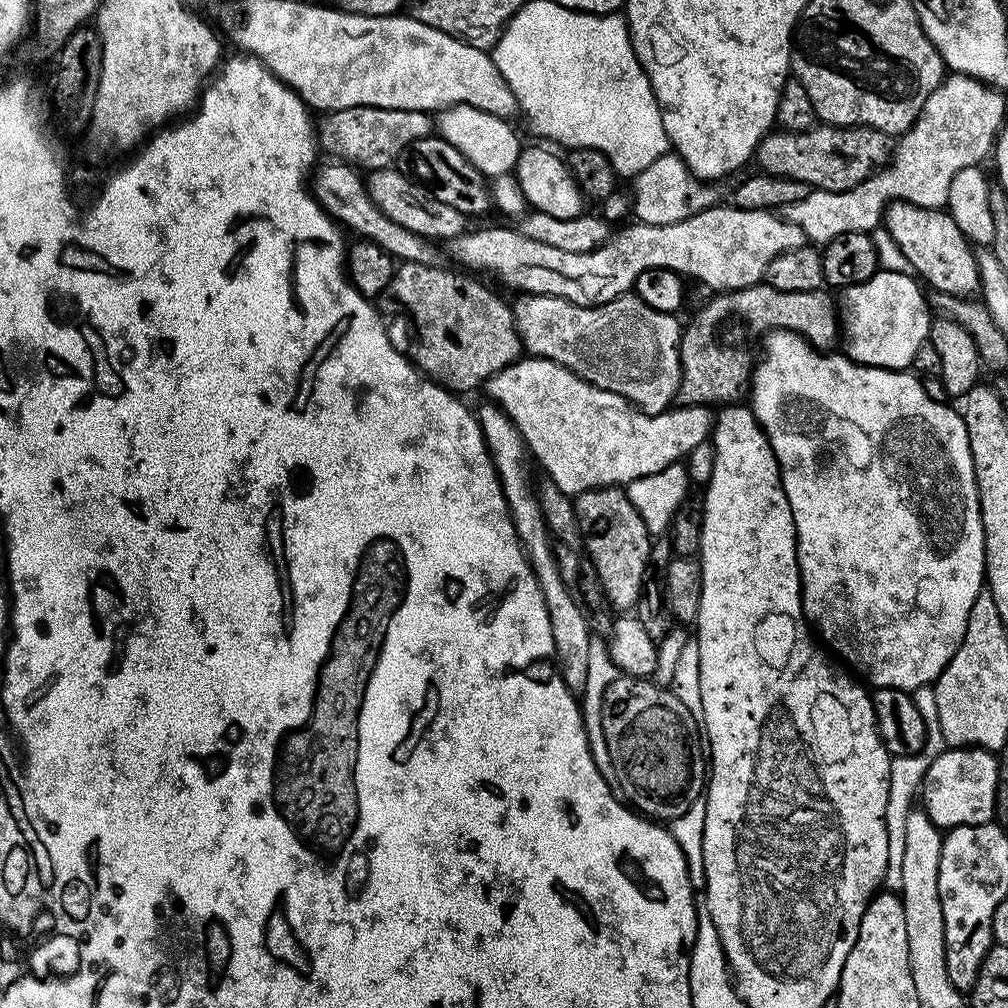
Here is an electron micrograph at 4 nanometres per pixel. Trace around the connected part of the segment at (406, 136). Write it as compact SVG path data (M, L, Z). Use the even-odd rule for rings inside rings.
M347 108L329 112L318 124L318 144L329 152L329 157L352 166L361 164L364 170L387 168L403 157L416 140L429 135L434 120L429 113L418 110L394 110L393 108Z

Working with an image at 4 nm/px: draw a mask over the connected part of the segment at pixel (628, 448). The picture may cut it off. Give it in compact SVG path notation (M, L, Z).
M528 356L516 361L515 364L506 366L498 374L494 374L489 378L486 385L488 391L487 399L493 404L497 404L506 415L512 419L514 426L522 434L525 449L534 457L534 460L545 468L547 479L553 480L558 489L567 493L569 496L577 496L583 492L588 492L592 488L617 487L626 486L634 478L646 478L646 474L658 474L658 470L666 470L666 466L671 464L679 464L694 450L694 446L705 443L709 439L714 416L707 407L697 406L695 408L681 408L679 406L669 407L666 412L650 413L645 412L643 408L637 408L629 403L628 400L616 395L612 391L602 390L593 384L587 383L585 380L578 378L572 371L566 370L566 366L562 366L553 360L547 360L541 356Z

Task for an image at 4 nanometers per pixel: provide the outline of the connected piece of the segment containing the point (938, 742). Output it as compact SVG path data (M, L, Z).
M931 687L918 688L914 693L916 705L926 722L926 742L923 754L919 756L894 756L890 766L890 790L886 802L886 838L888 839L888 857L886 858L886 874L884 884L889 889L899 889L902 882L902 858L906 847L906 818L918 800L918 793L924 783L926 770L932 764L932 757L941 756L946 750L942 726L938 722L938 702L935 691Z

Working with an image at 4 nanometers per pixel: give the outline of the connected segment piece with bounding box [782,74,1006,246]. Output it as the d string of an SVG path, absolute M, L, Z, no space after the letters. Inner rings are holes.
M945 75L938 90L926 98L926 106L922 106L914 126L895 141L890 166L873 172L867 180L845 192L809 191L804 199L784 205L784 219L802 229L813 245L823 246L838 238L838 234L871 233L872 228L879 224L881 227L890 202L943 209L948 202L954 174L964 168L977 167L981 163L979 160L987 156L989 159L996 138L1006 124L1004 96L1001 89L974 76Z

